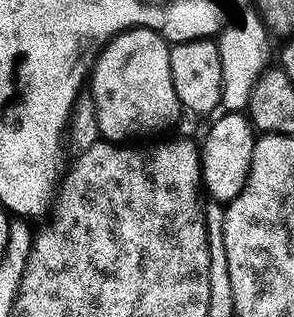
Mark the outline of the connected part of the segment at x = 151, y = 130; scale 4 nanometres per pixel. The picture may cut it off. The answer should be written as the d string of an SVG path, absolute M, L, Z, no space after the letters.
M126 30L108 42L99 51L99 59L89 75L89 97L95 104L99 137L102 141L127 144L139 140L142 134L155 134L163 130L181 114L179 97L173 88L173 72L169 68L171 46L167 39L152 30Z

